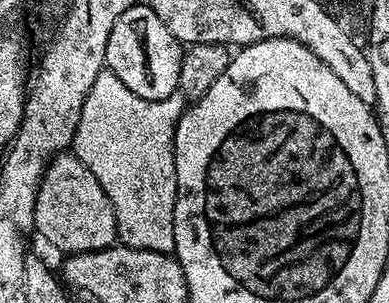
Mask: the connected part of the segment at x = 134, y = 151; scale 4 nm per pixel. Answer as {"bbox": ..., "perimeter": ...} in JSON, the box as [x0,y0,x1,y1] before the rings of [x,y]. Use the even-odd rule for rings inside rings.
{"bbox":[71,68,181,254],"perimeter":[[[105,68],[98,80],[90,87],[90,96],[82,104],[82,120],[78,120],[78,132],[74,136],[71,149],[78,160],[94,172],[94,180],[102,184],[102,192],[110,200],[116,217],[116,236],[123,245],[135,250],[149,250],[172,254],[174,244],[174,204],[176,203],[176,165],[174,164],[174,136],[181,111],[172,110],[164,114],[170,105],[169,99],[146,100],[134,96],[122,80]]]}

